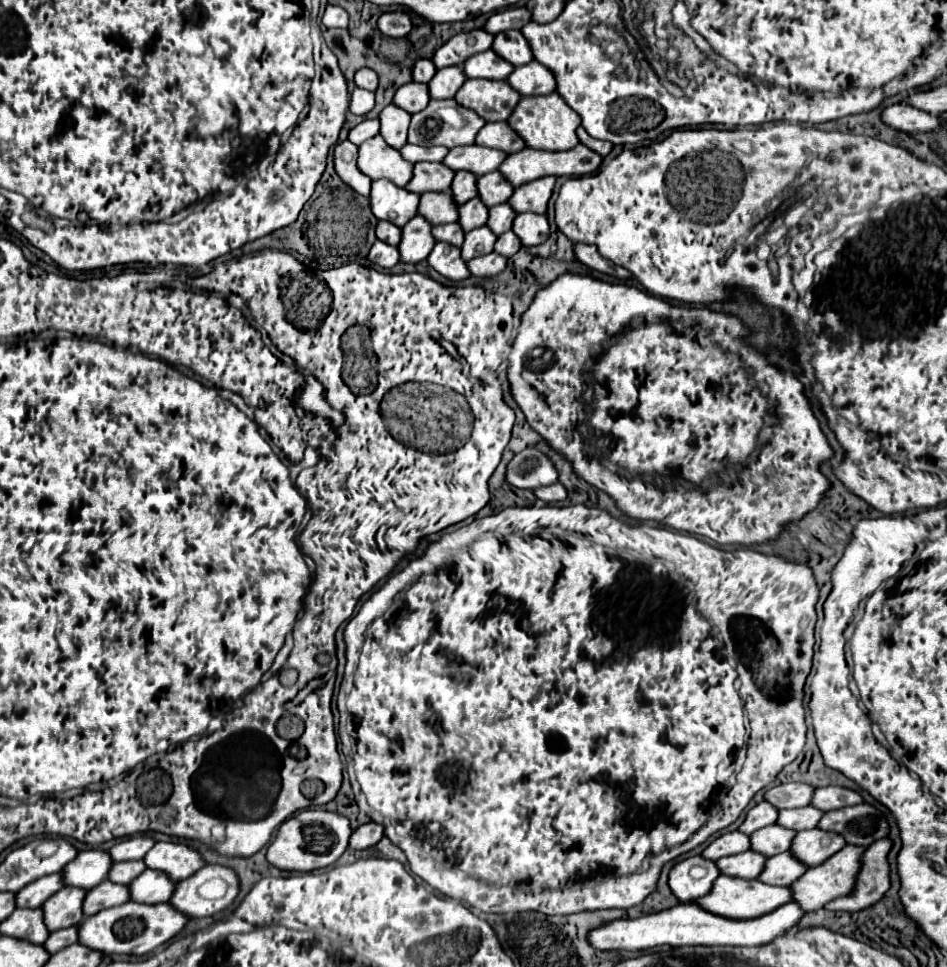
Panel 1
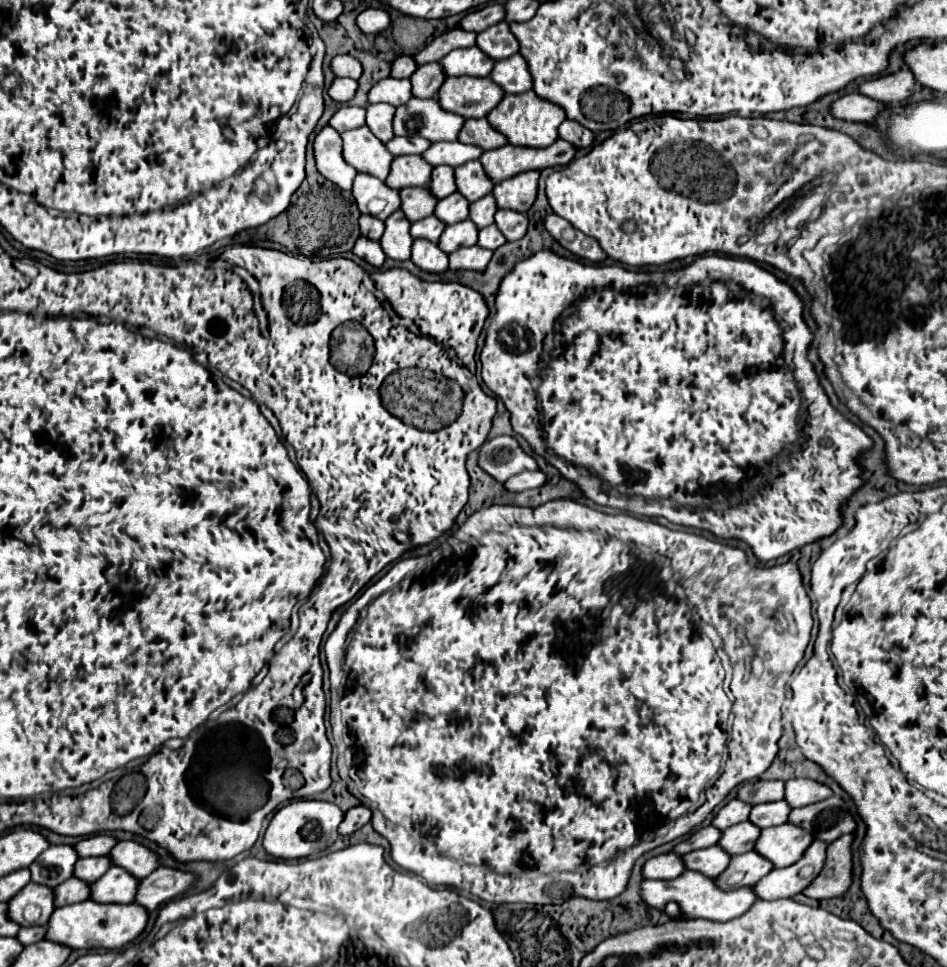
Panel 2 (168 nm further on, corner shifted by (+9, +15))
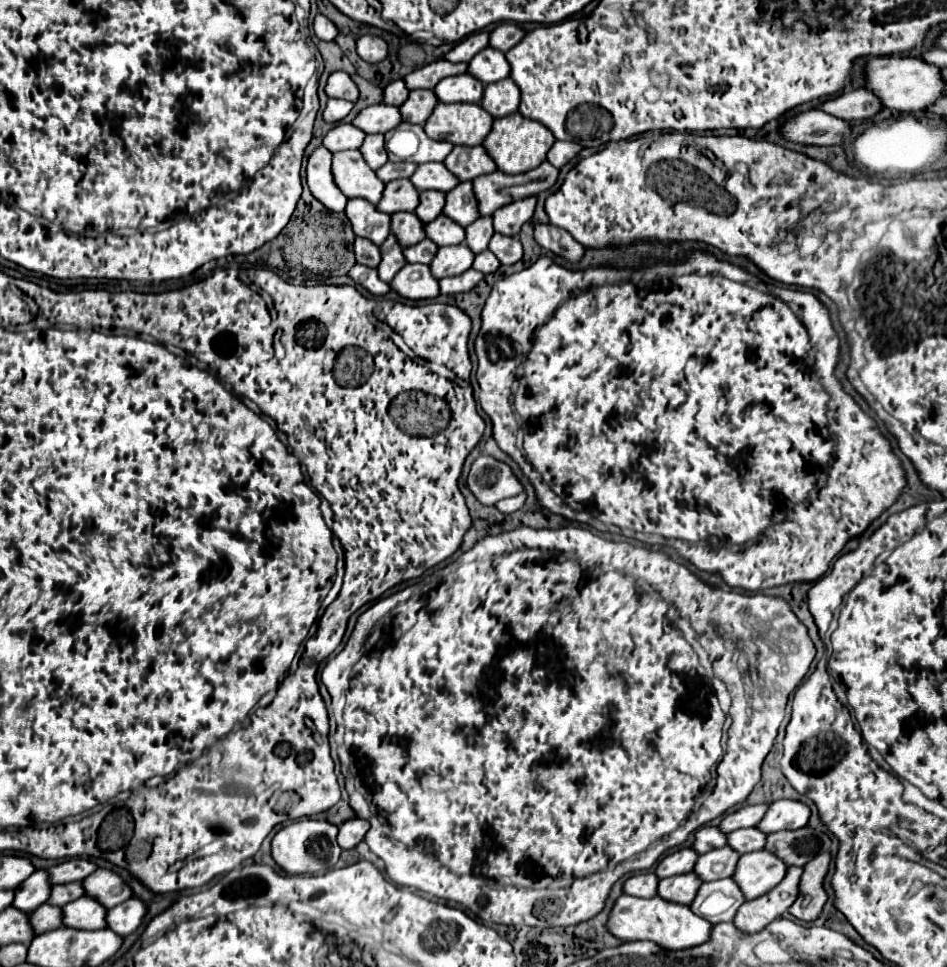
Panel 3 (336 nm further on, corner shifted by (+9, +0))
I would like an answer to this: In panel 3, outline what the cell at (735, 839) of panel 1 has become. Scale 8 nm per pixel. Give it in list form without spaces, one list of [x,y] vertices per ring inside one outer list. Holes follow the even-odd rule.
[[[679,849],[671,855],[667,855],[663,861],[659,861],[659,865],[655,867],[655,875],[659,879],[665,879],[665,877],[673,877],[673,875],[681,875],[681,873],[689,873],[693,871],[695,863],[697,863],[697,851],[691,851],[689,849]]]

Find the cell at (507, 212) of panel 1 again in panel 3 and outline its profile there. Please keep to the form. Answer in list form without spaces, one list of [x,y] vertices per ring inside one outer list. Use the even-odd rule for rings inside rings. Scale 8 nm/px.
[[[479,217],[477,221],[473,221],[469,227],[465,227],[465,245],[473,251],[473,253],[481,253],[483,249],[487,249],[489,239],[493,237],[493,219],[485,219]]]

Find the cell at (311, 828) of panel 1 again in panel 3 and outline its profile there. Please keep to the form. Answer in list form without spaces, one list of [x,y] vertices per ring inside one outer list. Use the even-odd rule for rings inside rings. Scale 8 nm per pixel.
[[[301,819],[301,821],[293,821],[291,825],[281,827],[273,841],[271,841],[271,855],[275,859],[275,863],[291,873],[291,875],[307,875],[307,873],[323,873],[327,869],[331,869],[339,855],[341,855],[341,847],[337,845],[337,827],[327,823],[327,821],[319,821],[319,819]]]

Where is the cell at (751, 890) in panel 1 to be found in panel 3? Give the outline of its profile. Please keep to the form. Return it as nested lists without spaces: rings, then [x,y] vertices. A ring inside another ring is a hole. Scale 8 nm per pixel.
[[[621,895],[611,911],[607,927],[615,937],[619,937],[623,941],[645,941],[647,939],[647,941],[655,941],[657,945],[661,945],[669,951],[677,951],[677,949],[697,947],[697,945],[709,941],[713,923],[695,915],[689,905],[669,903],[661,897],[637,899],[631,895]]]

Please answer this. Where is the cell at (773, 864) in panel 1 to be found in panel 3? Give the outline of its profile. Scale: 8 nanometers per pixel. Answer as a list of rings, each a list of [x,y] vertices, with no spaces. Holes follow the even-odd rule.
[[[729,877],[729,879],[717,879],[713,883],[703,883],[691,907],[697,915],[705,917],[707,921],[721,923],[721,921],[733,921],[735,911],[743,903],[745,895],[741,893],[741,887],[737,887],[737,883]]]

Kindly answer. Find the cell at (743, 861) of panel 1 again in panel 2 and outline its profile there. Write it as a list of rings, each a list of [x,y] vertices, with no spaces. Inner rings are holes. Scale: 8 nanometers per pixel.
[[[713,846],[713,848],[703,848],[697,852],[683,854],[681,860],[687,870],[701,872],[703,876],[711,878],[711,876],[719,876],[725,870],[731,856],[727,852],[723,852],[719,846]]]

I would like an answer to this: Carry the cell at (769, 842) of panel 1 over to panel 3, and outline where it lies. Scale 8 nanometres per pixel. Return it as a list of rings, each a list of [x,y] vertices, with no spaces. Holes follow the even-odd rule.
[[[721,847],[717,851],[703,853],[697,859],[693,871],[703,881],[715,881],[715,879],[723,879],[723,877],[733,877],[733,871],[737,867],[739,857],[741,855],[737,855],[737,851],[733,851],[733,847]]]

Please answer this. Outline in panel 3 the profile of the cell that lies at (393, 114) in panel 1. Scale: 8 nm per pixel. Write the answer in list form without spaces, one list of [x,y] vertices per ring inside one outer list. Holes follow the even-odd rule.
[[[367,135],[363,145],[361,145],[361,153],[363,153],[363,157],[371,169],[377,171],[381,165],[385,165],[387,163],[387,151],[385,151],[383,135]]]

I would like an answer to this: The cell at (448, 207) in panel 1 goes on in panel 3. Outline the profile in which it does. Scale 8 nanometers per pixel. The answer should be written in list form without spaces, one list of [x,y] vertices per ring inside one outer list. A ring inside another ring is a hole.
[[[399,211],[391,215],[391,233],[397,235],[403,247],[415,245],[425,239],[425,225],[411,211]]]

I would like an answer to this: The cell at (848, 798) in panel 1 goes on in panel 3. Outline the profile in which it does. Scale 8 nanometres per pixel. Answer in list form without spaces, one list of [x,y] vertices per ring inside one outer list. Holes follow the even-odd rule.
[[[779,799],[769,805],[767,815],[757,825],[765,833],[775,833],[781,829],[799,829],[805,827],[811,817],[809,805],[793,799]]]

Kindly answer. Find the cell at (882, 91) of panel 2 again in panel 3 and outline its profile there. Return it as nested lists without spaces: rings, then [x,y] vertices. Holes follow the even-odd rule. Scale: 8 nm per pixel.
[[[855,89],[837,95],[835,99],[819,105],[819,109],[829,111],[835,117],[841,117],[845,121],[857,121],[857,119],[869,119],[869,117],[857,117],[857,115],[877,115],[883,109],[881,99],[875,99],[869,89]]]

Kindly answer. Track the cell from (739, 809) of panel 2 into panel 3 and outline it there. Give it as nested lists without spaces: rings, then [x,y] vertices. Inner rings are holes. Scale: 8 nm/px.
[[[707,825],[707,827],[703,827],[701,831],[695,833],[693,849],[697,853],[707,853],[711,849],[725,847],[725,845],[727,845],[727,835],[719,827],[715,827],[715,825]]]

